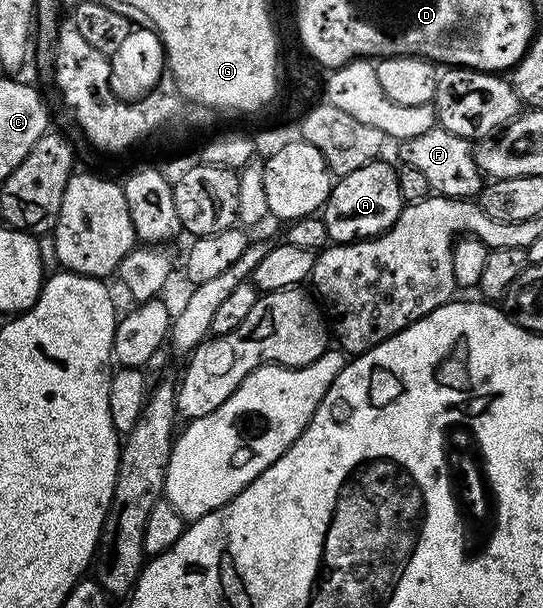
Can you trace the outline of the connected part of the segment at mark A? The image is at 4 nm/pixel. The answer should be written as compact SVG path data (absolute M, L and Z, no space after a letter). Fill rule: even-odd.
M377 157L371 163L362 165L362 169L354 169L354 173L346 173L333 182L332 191L322 208L326 233L332 243L353 243L359 239L373 239L386 229L390 229L398 213L406 206L398 189L397 168L383 163L382 160L383 158Z

